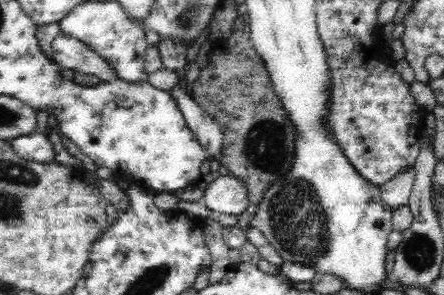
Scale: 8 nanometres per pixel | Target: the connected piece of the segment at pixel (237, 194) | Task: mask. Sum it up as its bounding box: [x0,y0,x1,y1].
[201,174,250,216]

